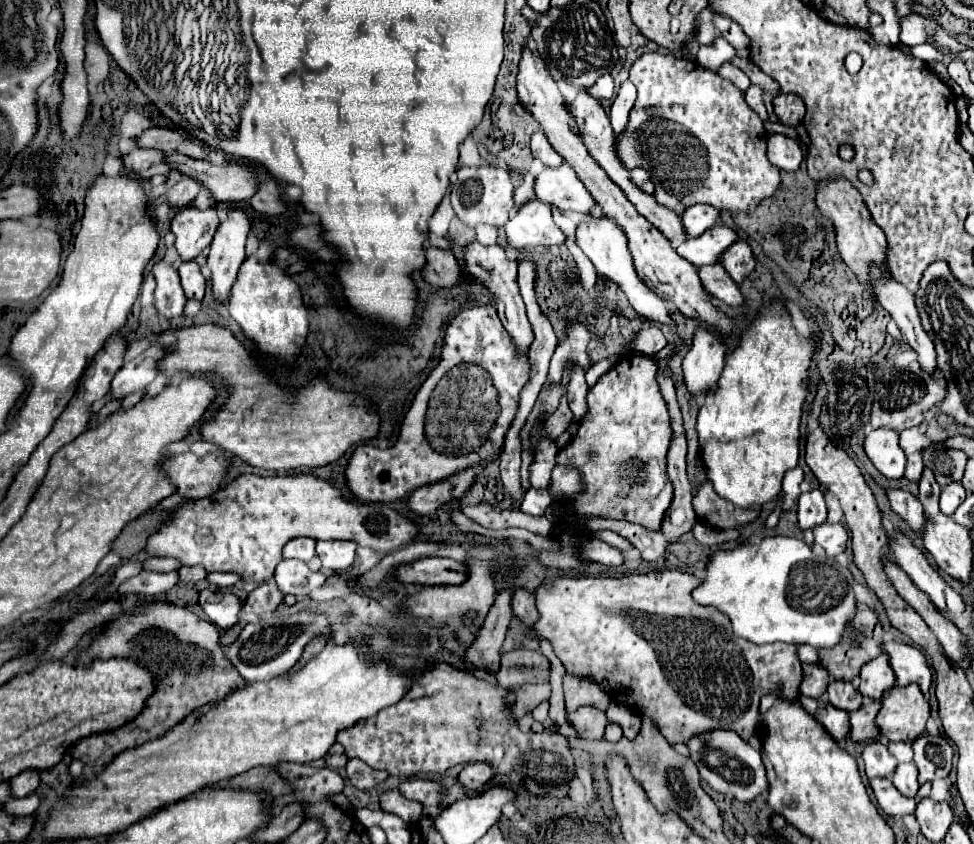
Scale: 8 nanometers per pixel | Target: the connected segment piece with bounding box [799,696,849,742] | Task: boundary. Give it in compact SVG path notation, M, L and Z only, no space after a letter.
M801 696L799 702L819 724L823 724L823 728L835 742L841 742L843 738L847 738L849 734L849 714L847 712L831 706L825 696L819 700Z

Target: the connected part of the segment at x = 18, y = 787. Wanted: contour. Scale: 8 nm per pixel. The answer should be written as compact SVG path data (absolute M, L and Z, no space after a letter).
M21 772L15 780L11 780L11 792L17 796L17 798L23 798L27 794L31 794L39 782L41 782L41 772Z

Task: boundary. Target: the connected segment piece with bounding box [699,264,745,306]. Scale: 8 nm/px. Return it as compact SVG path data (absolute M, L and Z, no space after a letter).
M721 264L699 268L699 278L703 280L705 290L711 296L715 296L717 300L721 300L721 302L725 302L729 306L745 304L745 298L743 298L739 286L729 278L727 270L723 270Z

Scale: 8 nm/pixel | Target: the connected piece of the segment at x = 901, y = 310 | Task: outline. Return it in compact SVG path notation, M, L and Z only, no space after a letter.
M879 268L871 270L871 280L875 284L875 294L877 294L879 304L891 314L891 318L897 322L897 326L905 334L907 344L917 352L917 362L921 364L925 372L933 374L937 368L935 348L933 348L931 338L925 334L921 326L913 294L907 292L903 284L885 276Z

